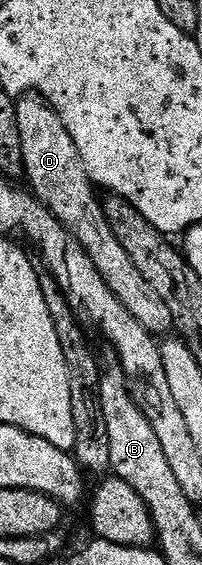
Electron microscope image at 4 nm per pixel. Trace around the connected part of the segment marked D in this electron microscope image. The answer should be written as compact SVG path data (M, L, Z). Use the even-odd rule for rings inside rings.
M27 92L16 97L17 121L19 122L19 142L23 150L25 163L24 179L29 180L28 187L60 224L77 239L79 246L95 262L95 270L103 274L103 282L111 288L111 294L127 306L131 318L139 322L147 331L154 334L170 331L173 328L173 315L167 310L167 302L159 298L158 292L151 287L139 274L135 262L127 255L127 250L119 243L119 238L111 231L111 226L105 217L105 205L98 189L89 179L83 166L83 158L79 150L75 150L75 142L71 142L71 134L67 134L67 126L38 92Z

